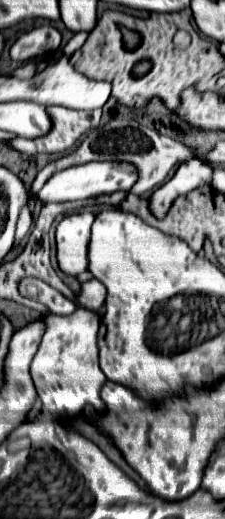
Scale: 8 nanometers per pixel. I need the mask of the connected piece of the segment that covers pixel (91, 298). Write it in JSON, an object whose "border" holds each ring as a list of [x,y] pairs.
{"border":[[[98,279],[82,283],[82,293],[78,295],[80,307],[90,309],[90,311],[98,311],[104,305],[104,299],[106,299],[106,287]]]}

